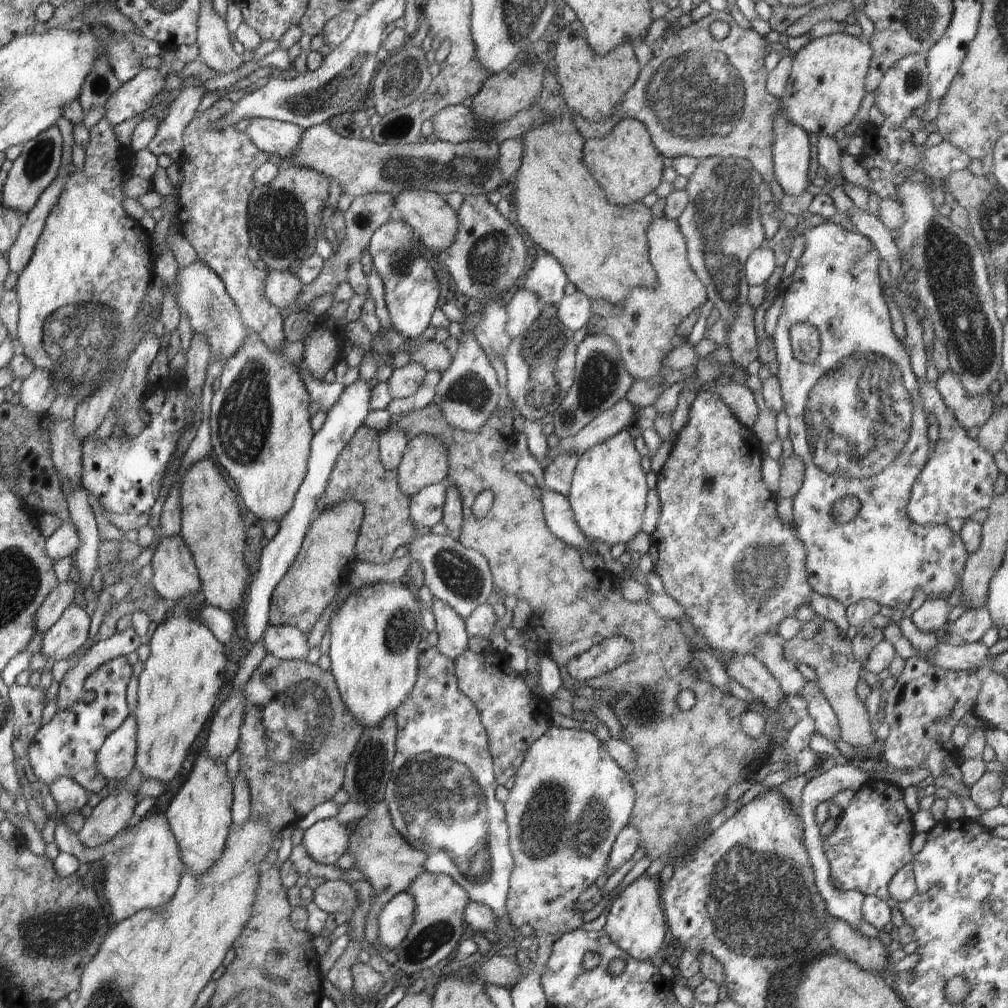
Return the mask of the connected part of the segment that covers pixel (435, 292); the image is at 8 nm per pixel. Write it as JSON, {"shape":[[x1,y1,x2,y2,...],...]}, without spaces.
{"shape":[[391,219,372,234,367,248,374,269,385,286,385,303,390,322,393,328,409,339,418,338,430,326,436,302,442,293,436,273,423,256,422,246,403,219]]}

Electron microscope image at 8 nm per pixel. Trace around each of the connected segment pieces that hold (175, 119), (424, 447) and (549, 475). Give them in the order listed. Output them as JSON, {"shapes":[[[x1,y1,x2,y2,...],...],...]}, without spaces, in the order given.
{"shapes":[[[196,76,184,80,184,90,178,94,170,105,164,120,160,120,156,136,147,148,154,156,170,156,179,163,183,150,183,132,188,123,195,120,198,104,206,93,202,82]],[[418,434,409,439,397,468,398,486,412,496,425,486,442,483,448,476,450,458,442,438]],[[559,454,543,469,544,486,568,496,579,456,574,454]]]}

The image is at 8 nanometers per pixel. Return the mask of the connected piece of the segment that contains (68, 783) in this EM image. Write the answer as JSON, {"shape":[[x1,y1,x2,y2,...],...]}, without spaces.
{"shape":[[68,776,52,782,49,791,56,802,57,813,55,817,57,819,61,819,66,814,72,814,72,812,81,812,90,796,83,786]]}

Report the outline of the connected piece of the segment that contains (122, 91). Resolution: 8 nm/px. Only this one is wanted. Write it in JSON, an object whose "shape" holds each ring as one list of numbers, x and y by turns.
{"shape":[[166,49,160,54,160,66,142,68,134,78,122,83,106,104,104,117,108,118,108,122,115,126,148,110,154,98,164,90,175,59,175,49]]}

